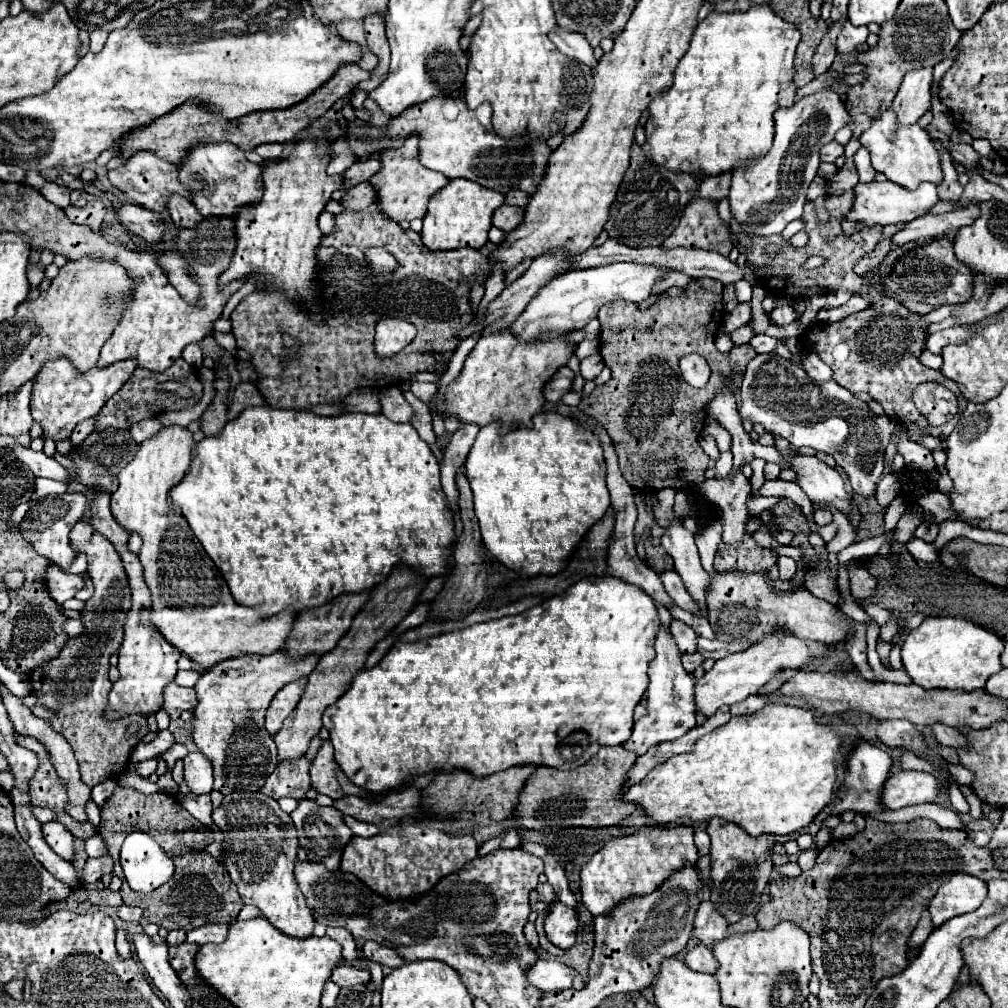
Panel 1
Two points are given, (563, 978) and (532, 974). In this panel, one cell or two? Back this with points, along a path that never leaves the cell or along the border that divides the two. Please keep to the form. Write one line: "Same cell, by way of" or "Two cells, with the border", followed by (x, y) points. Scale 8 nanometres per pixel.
Same cell, by way of (548, 971)

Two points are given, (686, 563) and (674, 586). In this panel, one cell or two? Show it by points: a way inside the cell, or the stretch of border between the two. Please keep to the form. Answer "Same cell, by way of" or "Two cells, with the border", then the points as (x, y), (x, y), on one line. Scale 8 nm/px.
Two cells, with the border (674, 570), (680, 575), (688, 594), (697, 604), (697, 612), (695, 614)

